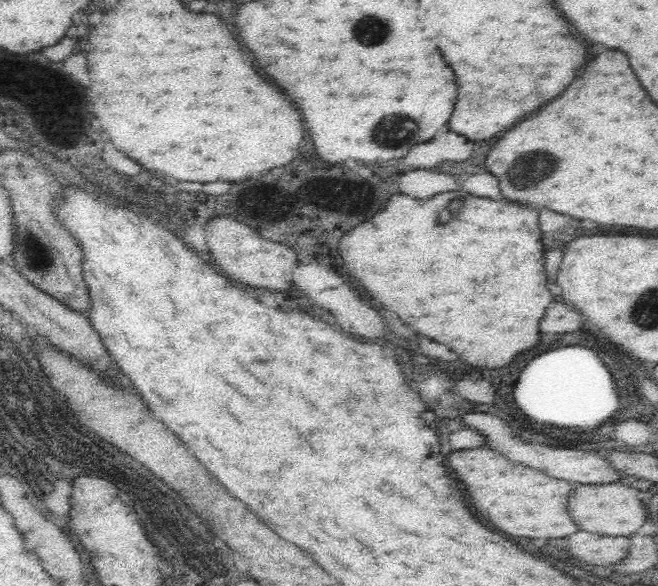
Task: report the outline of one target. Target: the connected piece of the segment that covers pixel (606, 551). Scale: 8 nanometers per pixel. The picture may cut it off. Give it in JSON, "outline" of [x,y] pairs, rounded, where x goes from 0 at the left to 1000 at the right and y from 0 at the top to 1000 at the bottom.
{"outline":[[[872,908],[860,915],[860,939],[869,952],[881,952],[894,962],[927,968],[951,952],[959,922],[951,915],[915,915],[900,908]]]}

